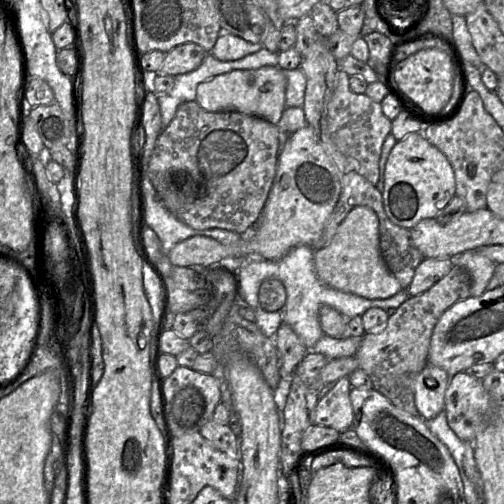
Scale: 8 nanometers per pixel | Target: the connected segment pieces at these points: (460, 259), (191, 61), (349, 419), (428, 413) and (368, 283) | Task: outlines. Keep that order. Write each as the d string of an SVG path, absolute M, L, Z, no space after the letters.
M468 250L451 257L453 266L466 270L471 277L470 296L478 297L487 291L497 264L476 250Z
M184 43L173 48L165 55L157 75L177 76L197 69L207 52L195 43Z
M348 377L340 378L333 388L322 396L313 410L313 424L331 427L340 433L353 427L354 412L350 400L351 384Z
M429 363L414 377L413 392L420 417L431 420L444 410L449 383L448 373Z
M357 206L350 211L329 244L314 251L314 267L326 285L364 298L386 299L403 290L382 257L379 219L367 206Z

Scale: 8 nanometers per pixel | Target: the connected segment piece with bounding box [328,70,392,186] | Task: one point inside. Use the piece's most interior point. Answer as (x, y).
(358, 127)

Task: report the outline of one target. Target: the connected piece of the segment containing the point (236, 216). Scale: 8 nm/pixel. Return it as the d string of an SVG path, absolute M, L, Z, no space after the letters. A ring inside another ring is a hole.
M190 101L183 103L178 107L174 119L160 133L152 156L150 158L148 167L147 169L145 169L145 173L147 173L148 177L150 178L150 181L156 191L157 197L161 204L177 219L188 225L189 227L196 230L220 228L242 234L252 225L256 224L262 214L276 176L279 154L280 141L279 128L277 125L272 124L264 118L255 115L243 114L237 111L208 112L200 107L200 105L196 101ZM178 174L187 175L189 179L186 180L192 182L191 187L188 191L183 191L180 188L180 183L184 179L178 178Z

